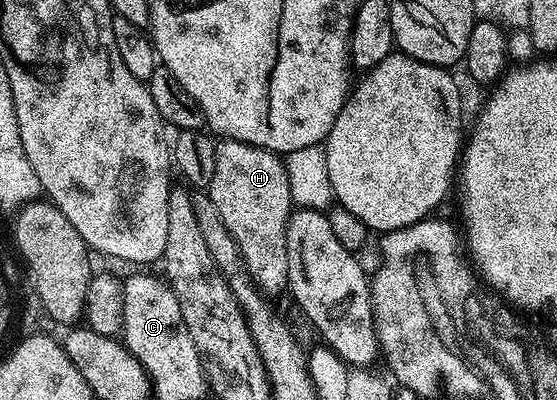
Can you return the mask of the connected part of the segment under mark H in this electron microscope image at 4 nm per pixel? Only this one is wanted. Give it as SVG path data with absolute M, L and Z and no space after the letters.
M221 138L214 157L214 181L206 188L218 208L218 217L222 217L222 225L226 225L240 250L244 270L268 297L280 290L283 292L288 286L286 225L292 216L294 202L284 162L277 152Z

